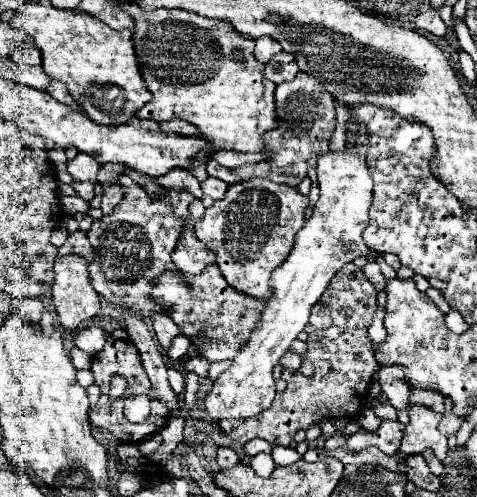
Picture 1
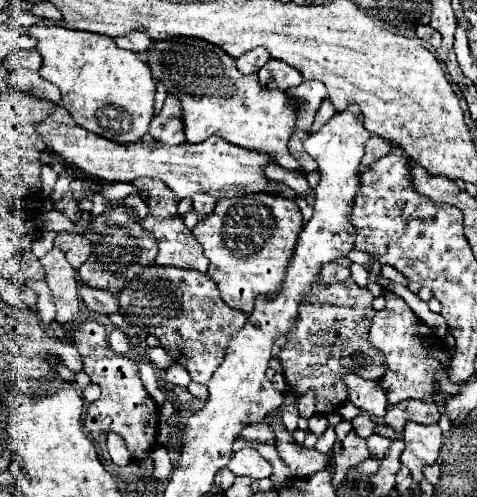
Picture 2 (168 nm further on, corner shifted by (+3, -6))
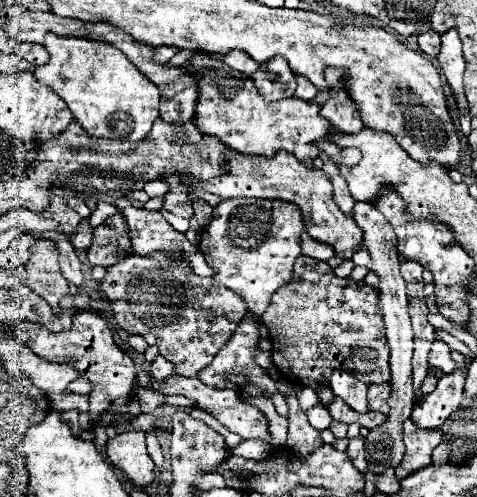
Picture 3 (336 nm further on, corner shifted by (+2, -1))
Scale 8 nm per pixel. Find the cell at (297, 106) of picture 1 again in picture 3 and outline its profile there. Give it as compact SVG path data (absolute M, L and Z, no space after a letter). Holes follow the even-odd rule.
M296 77L296 97L298 99L304 99L304 101L312 101L314 97L316 97L316 93L318 93L318 89L310 83L310 81L306 81L304 77Z

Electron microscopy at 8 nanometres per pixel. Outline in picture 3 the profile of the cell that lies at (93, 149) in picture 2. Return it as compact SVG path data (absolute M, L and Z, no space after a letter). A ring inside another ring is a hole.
M278 151L272 159L258 155L236 155L230 161L230 171L210 179L210 181L192 181L184 177L184 183L198 191L210 191L224 199L228 197L258 197L258 199L282 199L296 203L302 211L308 235L320 243L328 243L334 249L334 257L350 261L352 255L360 249L364 231L356 225L356 221L342 213L340 207L332 199L332 183L322 173L322 169L310 169L300 163L294 155L286 151Z

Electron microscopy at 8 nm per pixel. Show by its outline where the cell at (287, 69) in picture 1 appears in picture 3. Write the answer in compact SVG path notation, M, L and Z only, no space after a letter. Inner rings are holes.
M270 59L258 73L252 73L250 79L258 87L260 95L266 101L278 101L278 99L288 99L294 95L296 89L296 75L288 69L286 63L272 63Z

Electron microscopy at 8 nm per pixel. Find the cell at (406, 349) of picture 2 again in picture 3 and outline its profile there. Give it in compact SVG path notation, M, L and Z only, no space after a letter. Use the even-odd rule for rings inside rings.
M382 383L382 385L370 385L368 387L368 401L370 401L370 411L380 411L380 413L388 413L388 399L390 395L390 383Z

